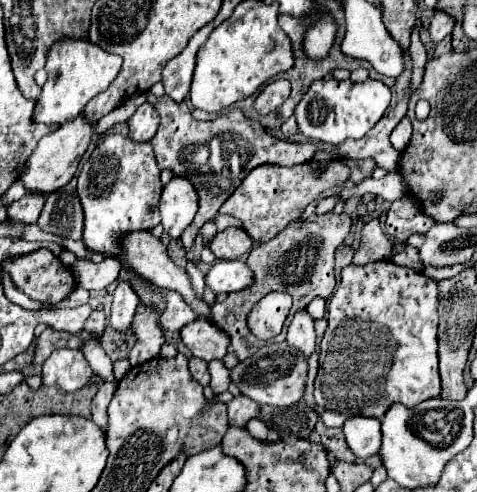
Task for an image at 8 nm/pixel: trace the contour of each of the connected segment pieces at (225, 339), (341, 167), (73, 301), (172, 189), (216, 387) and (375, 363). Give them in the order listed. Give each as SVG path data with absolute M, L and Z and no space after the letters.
M196 319L194 323L188 323L180 331L180 337L190 353L204 361L224 359L230 347L230 335L208 319Z
M338 159L326 163L322 169L316 169L314 161L304 161L294 167L280 167L266 163L252 169L246 175L246 179L238 185L238 189L224 201L220 213L240 219L242 227L248 231L248 235L252 235L256 243L268 243L290 221L298 219L308 203L312 203L320 193L336 185L342 185L348 179L348 175L350 175L348 167Z
M76 288L66 299L63 299L60 303L56 305L46 305L44 304L43 308L45 309L62 309L62 308L76 308L80 305L84 305L88 303L89 301L89 291L82 289L82 288Z
M174 177L162 189L160 197L162 227L172 239L180 239L182 231L192 223L198 211L198 195L184 177Z
M212 361L212 363L208 363L208 371L210 371L210 375L212 375L210 387L212 387L214 395L224 393L224 391L228 389L230 381L232 381L232 379L230 379L230 371L224 367L222 361Z
M392 261L348 265L342 269L340 285L326 307L326 319L328 329L320 343L320 371L314 383L316 405L326 427L342 427L342 423L356 415L376 417L382 421L384 413L394 403L402 403L412 409L426 399L440 397L434 279L424 273L414 273L408 267L394 265Z

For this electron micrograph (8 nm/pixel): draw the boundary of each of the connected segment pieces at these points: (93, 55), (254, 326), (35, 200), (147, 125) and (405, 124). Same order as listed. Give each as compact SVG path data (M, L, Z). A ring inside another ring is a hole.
M62 37L58 39L50 49L46 57L46 71L48 71L48 81L42 87L40 97L36 99L34 107L34 123L66 123L72 121L76 115L82 113L84 105L98 95L100 91L108 89L112 79L118 75L122 67L122 59L118 55L112 55L104 51L100 45L90 43L88 37L82 39L72 39L72 37Z
M282 291L264 295L248 315L248 327L258 339L274 339L286 321L292 297Z
M26 193L20 200L7 208L9 218L24 223L35 223L39 219L47 195L42 193Z
M142 103L136 113L128 119L128 127L130 127L130 139L144 143L150 141L152 135L156 135L158 129L158 111L150 105L150 103Z
M404 117L404 119L398 123L398 127L392 131L390 141L392 141L392 145L394 145L398 151L406 151L410 139L412 139L412 125L410 125L408 117Z

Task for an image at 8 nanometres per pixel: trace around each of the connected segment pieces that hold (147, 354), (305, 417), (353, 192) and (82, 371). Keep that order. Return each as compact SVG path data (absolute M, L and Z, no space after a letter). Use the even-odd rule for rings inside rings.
M140 303L136 313L134 313L134 321L132 321L132 329L136 333L136 345L130 351L130 365L140 365L146 363L148 359L154 359L160 355L160 347L164 345L164 333L160 327L160 313L150 307Z
M304 403L294 405L292 409L264 409L260 411L260 419L284 441L294 443L298 439L306 439L318 421L318 413L304 407Z
M392 171L388 175L384 175L382 179L373 179L371 177L363 180L358 186L353 187L340 187L338 191L338 201L354 197L363 197L367 193L374 194L381 197L383 200L393 202L397 199L402 199L408 195L408 189L404 187L406 179L400 171Z
M58 349L42 363L42 383L74 393L88 385L94 371L80 349Z

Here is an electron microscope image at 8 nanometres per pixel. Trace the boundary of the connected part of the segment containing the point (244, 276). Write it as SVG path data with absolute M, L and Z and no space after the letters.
M214 261L206 273L206 287L216 295L242 291L248 285L252 285L252 271L242 261Z

